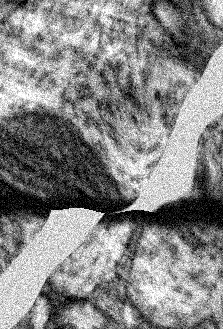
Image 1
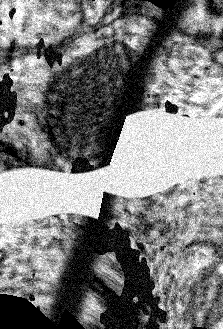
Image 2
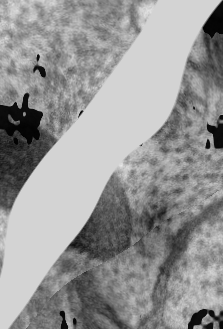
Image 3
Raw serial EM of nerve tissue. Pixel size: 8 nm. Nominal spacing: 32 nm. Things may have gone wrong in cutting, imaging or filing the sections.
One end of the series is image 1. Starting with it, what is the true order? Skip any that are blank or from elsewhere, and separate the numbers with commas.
1, 2, 3

